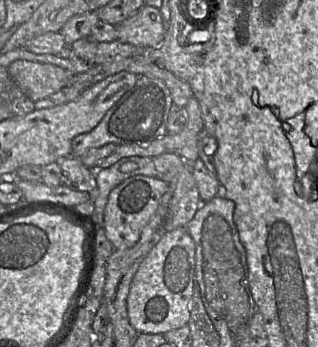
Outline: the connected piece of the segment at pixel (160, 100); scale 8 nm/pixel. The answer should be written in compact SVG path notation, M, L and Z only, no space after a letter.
M147 74L139 75L135 85L107 111L94 129L72 140L71 157L81 158L89 150L109 143L148 145L167 134L167 119L172 104L170 92L161 79Z

